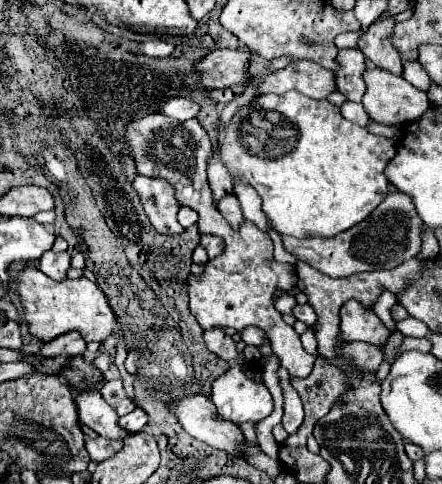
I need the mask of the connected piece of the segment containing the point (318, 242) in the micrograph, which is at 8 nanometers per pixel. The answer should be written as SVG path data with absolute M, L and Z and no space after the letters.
M390 191L386 201L382 201L382 205L378 205L378 209L366 221L362 221L362 225L356 225L354 229L348 229L346 233L340 233L334 239L296 239L290 235L282 235L282 243L284 249L292 253L298 261L312 265L314 269L330 277L350 277L360 271L394 269L404 261L416 257L422 245L420 225L422 219L418 217L418 213L414 213L410 197L398 191Z

